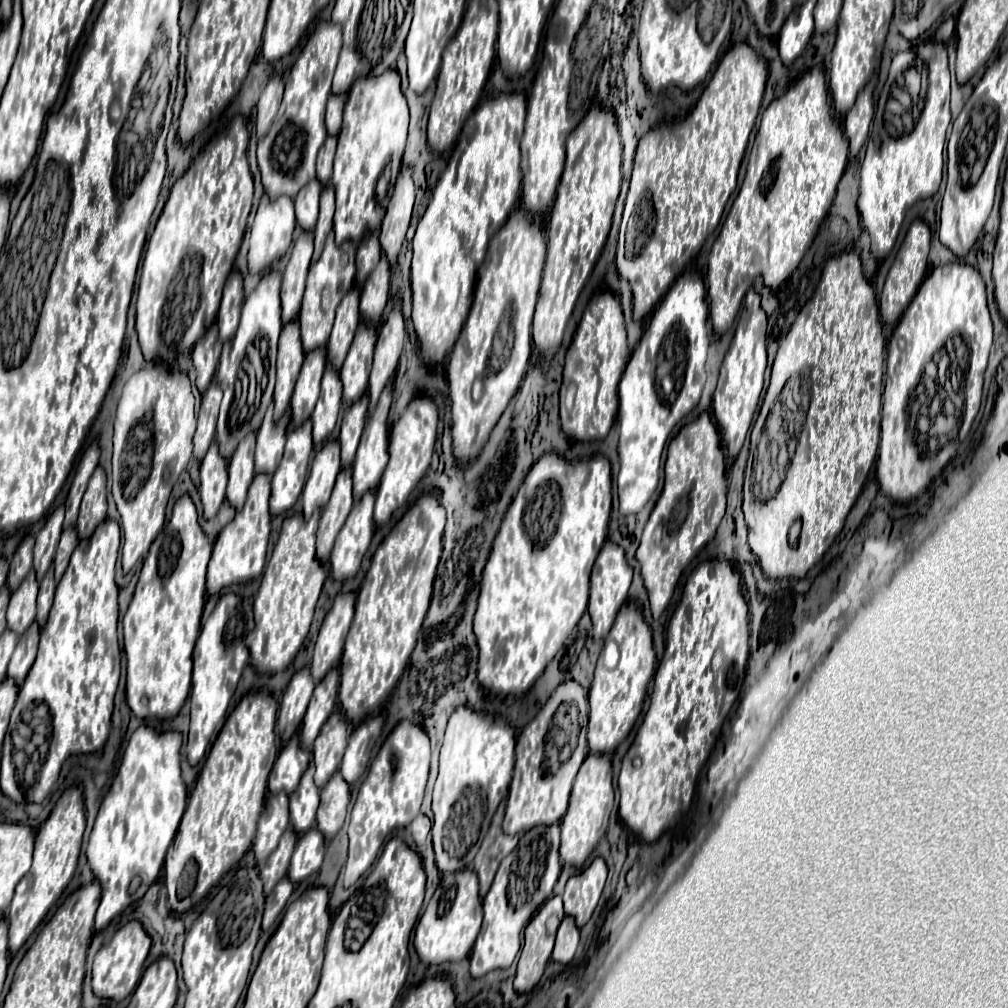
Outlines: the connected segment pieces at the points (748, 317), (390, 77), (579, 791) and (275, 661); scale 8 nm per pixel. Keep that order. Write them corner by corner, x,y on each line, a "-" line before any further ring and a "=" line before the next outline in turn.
754,288
748,290
742,316
736,326
734,340
730,344
730,350
722,362
718,388
714,392
714,418
722,432
722,444
728,452
728,458
736,458
746,434
750,430
750,424
754,420
754,412
760,402
760,394
764,388
764,372
766,372
766,314
760,308
760,296
=
388,70
378,78
358,78
346,98
344,124
338,134
338,150
333,163
332,184
336,188
336,214
333,216
333,232
336,244
346,240
360,240
366,232
378,230
382,212
370,208
374,200
376,182
384,166
392,158
392,150
402,150
408,136
410,110
400,90
400,76
396,70
=
590,754
584,760
584,764
576,776
568,812
560,822
560,826
562,826
562,844
560,844
562,862
566,862
574,868
580,868
588,860
588,856
592,854
592,850
596,848
600,838
606,834
612,806
614,806
614,786
612,786
610,758
606,754
=
314,512
314,516
310,520
304,520
302,514
290,516
284,520
280,538
274,546
272,558
268,560
266,568
264,568
264,576
262,576
262,584
260,590
256,594
254,600
254,630
248,636
248,650
250,650
250,664
254,666
254,670
258,674
276,674
282,672
290,666
290,662
296,658
304,638
308,636
310,624
312,624
312,616
314,616
314,608
318,602
318,596
322,592
326,574
324,568
320,566
320,562
316,560
316,528
318,528
318,520
320,520
320,512

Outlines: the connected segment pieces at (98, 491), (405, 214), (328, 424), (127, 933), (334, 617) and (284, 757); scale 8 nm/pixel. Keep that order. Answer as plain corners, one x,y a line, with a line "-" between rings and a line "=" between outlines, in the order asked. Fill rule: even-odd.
98,466
90,478
88,490
84,494
82,506
80,506
80,516
78,516
78,524
76,524
76,532
78,538
90,538
96,530
98,524
102,524
106,520
106,474
104,470
=
402,168
392,200
388,204
382,228
380,228
380,246
388,258
390,264
396,264
398,254
402,250
402,244
406,240
406,230
410,226
414,208
414,182
410,168
=
328,364
322,378
322,394
312,414
316,450
322,448
326,444
326,438
332,434
338,420
340,404
342,404
342,382
340,376
334,372
334,368
330,368
=
132,920
126,926
122,926
114,934
112,942
102,946
94,958
94,968
92,968
92,990
94,990
94,994
98,998
116,1000
116,1002
122,1002
126,996
130,996
140,982
148,950
150,950
150,936
144,932
140,922
=
338,594
330,612
322,622
322,628
314,646
314,658
310,664
312,678
316,682
320,682
328,674
328,670
336,668
342,658
344,640
354,616
354,600
356,600
354,594
=
294,736
294,740
290,740
290,744
286,744
278,754
278,760
268,778
268,790
272,794
278,792
292,794
294,788
300,784
300,778
306,772
308,764
310,764
310,752
306,752
300,746
298,736

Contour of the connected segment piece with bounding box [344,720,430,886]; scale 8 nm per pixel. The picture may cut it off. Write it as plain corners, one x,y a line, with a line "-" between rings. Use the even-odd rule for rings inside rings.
402,720
392,734
382,744
378,756
374,758
366,780
358,792
356,804
350,818
350,854
344,868
344,882
352,886
378,858
380,848
384,846
388,834
394,828
408,826
418,814
424,798
424,788
430,772
430,740
422,728

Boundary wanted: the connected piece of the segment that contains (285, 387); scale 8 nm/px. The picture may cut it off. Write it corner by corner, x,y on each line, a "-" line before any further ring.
298,322
284,324
280,344
278,344
278,362
276,362
276,388
274,388
274,420
280,420
290,408
290,398
298,372
304,362
304,350
300,342

